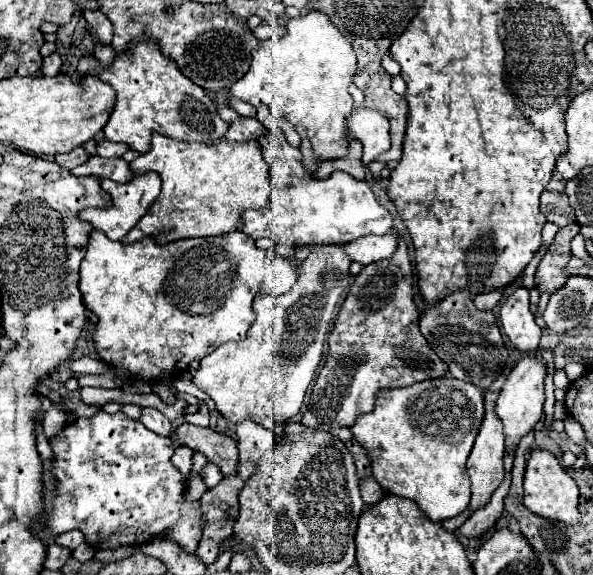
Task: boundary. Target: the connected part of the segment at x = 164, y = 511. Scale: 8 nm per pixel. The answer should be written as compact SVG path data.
M100 410L92 418L76 418L66 424L56 436L50 438L50 446L54 454L50 474L56 482L56 492L46 528L52 536L80 530L94 550L112 550L118 546L136 544L142 546L156 538L168 538L184 552L196 552L206 520L202 516L200 502L190 502L186 498L186 476L180 474L170 462L174 454L174 442L170 438L150 432L142 422L130 420L124 412L106 414Z

